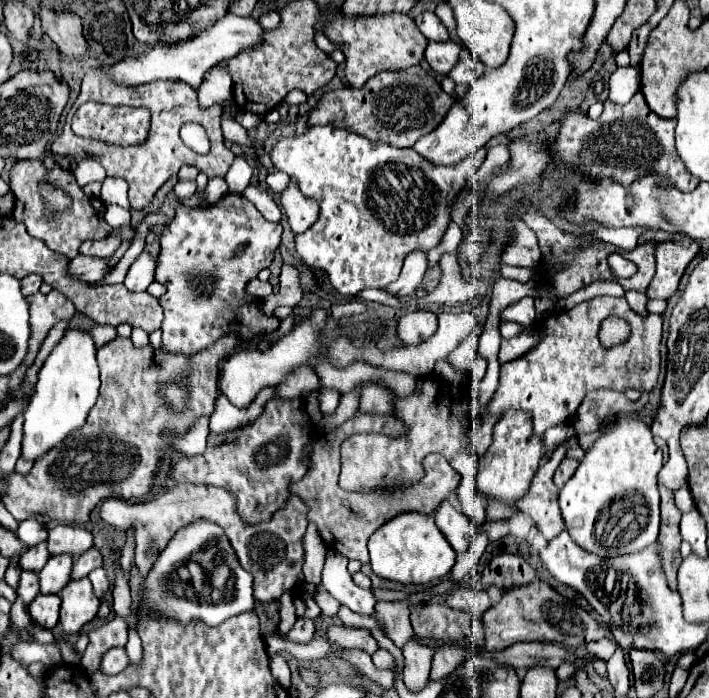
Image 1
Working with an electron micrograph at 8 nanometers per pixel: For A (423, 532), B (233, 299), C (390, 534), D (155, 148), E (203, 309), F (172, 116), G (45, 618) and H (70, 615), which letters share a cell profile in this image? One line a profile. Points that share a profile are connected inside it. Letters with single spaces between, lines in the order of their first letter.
A C
B E
D F
G
H

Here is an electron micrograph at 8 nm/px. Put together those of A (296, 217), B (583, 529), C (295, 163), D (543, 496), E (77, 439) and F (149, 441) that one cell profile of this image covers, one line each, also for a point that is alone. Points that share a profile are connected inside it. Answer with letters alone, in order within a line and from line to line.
A
B
C
D
E F

